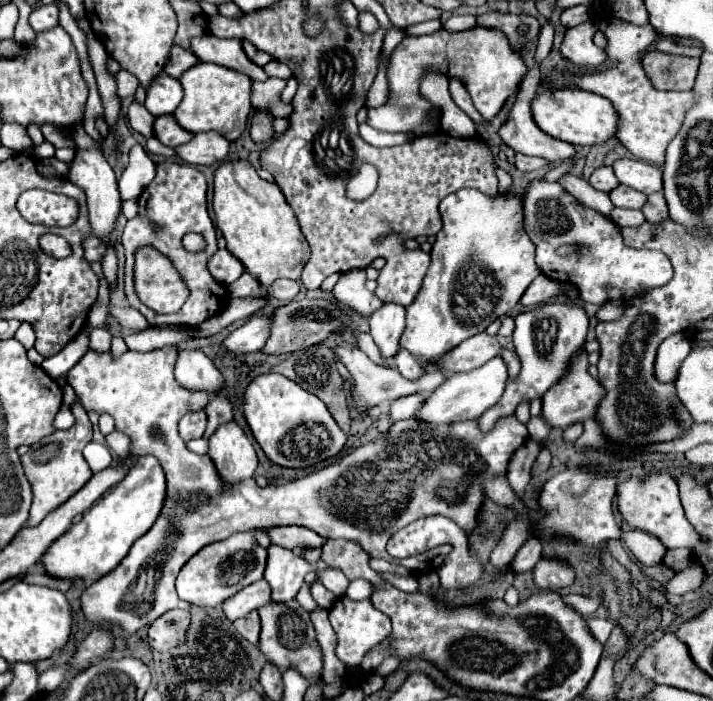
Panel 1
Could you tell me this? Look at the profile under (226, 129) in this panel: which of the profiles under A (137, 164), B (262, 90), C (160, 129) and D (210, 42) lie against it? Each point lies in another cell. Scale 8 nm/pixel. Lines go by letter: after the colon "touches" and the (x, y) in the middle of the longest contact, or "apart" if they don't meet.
A: apart
B: touches (251, 95)
C: touches (181, 125)
D: touches (227, 68)

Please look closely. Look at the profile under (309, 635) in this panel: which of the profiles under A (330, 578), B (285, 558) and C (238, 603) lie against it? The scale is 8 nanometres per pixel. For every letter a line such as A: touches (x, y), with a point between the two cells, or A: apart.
A: apart
B: touches (282, 602)
C: touches (263, 604)

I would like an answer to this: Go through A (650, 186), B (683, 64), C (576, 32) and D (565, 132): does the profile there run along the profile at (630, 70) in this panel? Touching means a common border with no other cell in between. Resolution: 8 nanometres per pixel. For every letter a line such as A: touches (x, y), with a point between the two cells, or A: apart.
A: touches (648, 161)
B: touches (656, 87)
C: touches (595, 69)
D: touches (595, 94)

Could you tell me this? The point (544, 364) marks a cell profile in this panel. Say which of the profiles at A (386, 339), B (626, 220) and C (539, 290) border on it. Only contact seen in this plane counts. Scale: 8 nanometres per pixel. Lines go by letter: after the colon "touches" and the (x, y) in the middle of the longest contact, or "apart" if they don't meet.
A: apart
B: apart
C: touches (536, 306)

